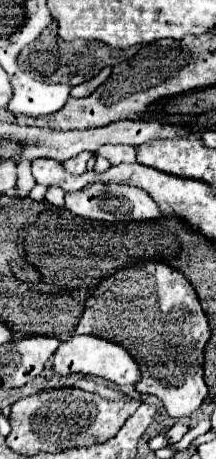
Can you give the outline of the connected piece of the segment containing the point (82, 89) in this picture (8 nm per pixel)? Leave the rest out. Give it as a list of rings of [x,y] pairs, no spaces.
[[[104,68],[104,70],[102,70],[98,76],[94,76],[92,80],[74,86],[74,88],[70,90],[70,96],[72,96],[72,98],[84,98],[84,96],[90,96],[90,94],[92,94],[92,92],[94,92],[108,76],[110,76],[110,68]]]

